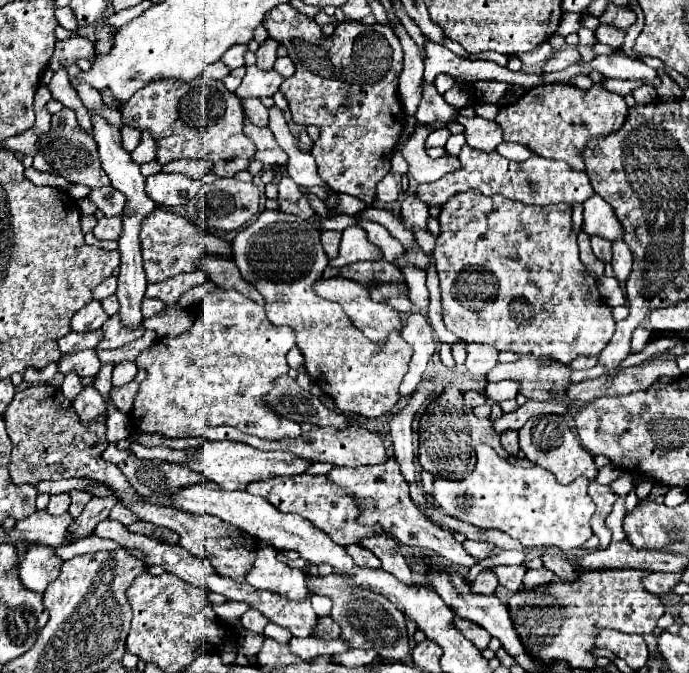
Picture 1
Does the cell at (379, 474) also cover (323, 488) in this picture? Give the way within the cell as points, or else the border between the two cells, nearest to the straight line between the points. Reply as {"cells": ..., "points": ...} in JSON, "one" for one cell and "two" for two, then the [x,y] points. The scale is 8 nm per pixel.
{"cells":"two","points":[[328,475],[331,477],[332,481],[336,485],[340,486],[341,488],[348,489],[348,491],[351,491],[360,502]]}

